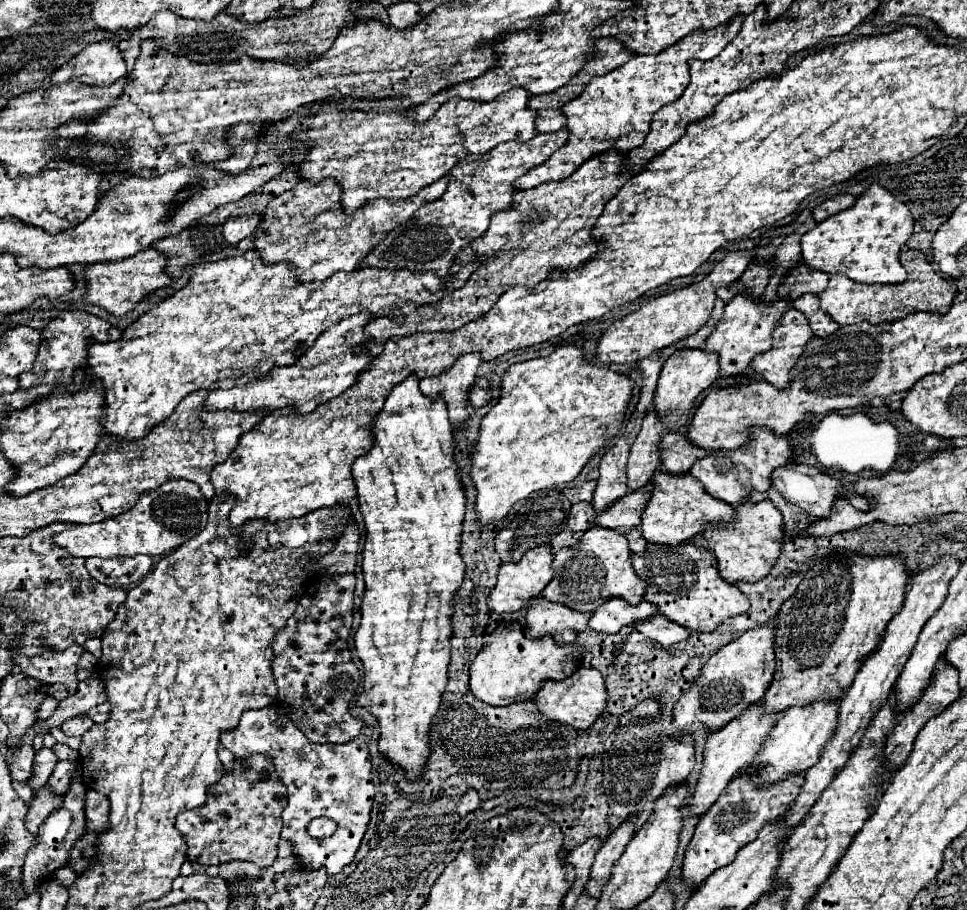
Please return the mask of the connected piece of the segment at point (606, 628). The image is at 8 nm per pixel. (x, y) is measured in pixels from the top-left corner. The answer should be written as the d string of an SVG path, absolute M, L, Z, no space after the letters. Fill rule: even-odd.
M607 599L587 621L591 631L617 633L625 625L633 625L639 619L649 619L655 615L655 605L643 601L641 605L627 605L623 599Z

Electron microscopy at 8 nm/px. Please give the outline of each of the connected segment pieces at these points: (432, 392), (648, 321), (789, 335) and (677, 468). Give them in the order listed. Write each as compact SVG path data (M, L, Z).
M467 353L461 355L453 367L449 367L445 373L435 377L425 377L419 387L429 397L441 395L449 409L449 421L453 427L461 427L461 423L469 417L467 409L467 391L475 381L477 367L481 363L479 353Z
M731 253L731 263L721 261L715 265L715 271L711 271L707 277L703 277L699 283L687 285L683 289L677 289L667 295L659 295L651 299L645 307L629 313L629 317L613 321L603 335L597 339L597 363L607 365L607 363L637 363L641 359L651 357L653 351L659 351L663 347L673 345L675 341L695 333L699 327L703 327L713 311L713 301L715 301L715 291L721 285L731 285L737 281L743 271L747 269L749 261L753 259L749 253Z
M789 307L789 311L783 315L783 321L775 327L775 345L765 353L755 355L751 361L751 369L755 373L763 375L763 379L767 379L771 385L787 387L789 385L789 369L795 365L799 353L803 353L803 347L811 337L813 337L813 333L811 333L807 317L803 313L799 313L797 309Z
M669 431L659 441L659 453L661 453L663 469L667 473L679 475L679 473L687 473L697 459L707 457L711 451L705 451L705 449L691 445L683 433Z

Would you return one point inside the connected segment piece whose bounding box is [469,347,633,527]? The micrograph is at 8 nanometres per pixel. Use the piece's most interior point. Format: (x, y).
(553, 414)

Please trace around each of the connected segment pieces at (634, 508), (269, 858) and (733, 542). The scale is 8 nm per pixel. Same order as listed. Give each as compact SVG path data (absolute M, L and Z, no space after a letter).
M637 489L633 493L627 493L625 497L611 503L605 511L597 513L595 525L613 529L617 533L627 533L631 527L639 525L639 513L643 513L643 505L647 505L647 497L651 495L651 489Z
M251 755L235 761L233 773L225 773L219 783L209 789L203 809L183 811L175 826L185 837L187 859L203 865L221 865L233 859L253 861L267 867L277 857L277 841L281 833L281 811L287 805L287 789L279 781L275 769L263 755Z
M743 501L733 505L733 517L727 523L717 523L717 525L707 525L703 531L703 537L709 545L709 549L715 553L717 565L719 565L719 575L729 581L759 581L763 579L769 571L775 559L779 557L779 549L783 543L783 517L775 509L771 501Z

